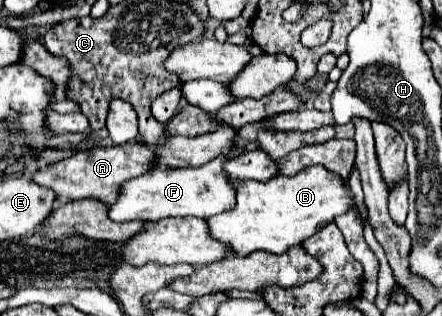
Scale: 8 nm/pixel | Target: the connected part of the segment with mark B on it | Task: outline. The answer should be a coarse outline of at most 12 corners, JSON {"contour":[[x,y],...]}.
{"contour":[[323,166],[237,186],[207,218],[239,256],[285,254],[357,210]]}

